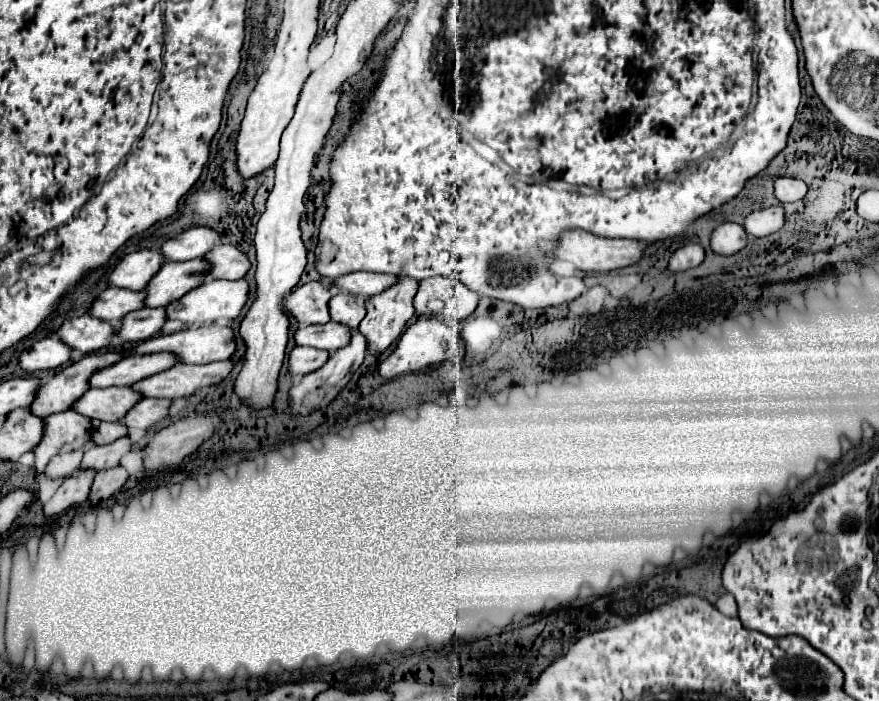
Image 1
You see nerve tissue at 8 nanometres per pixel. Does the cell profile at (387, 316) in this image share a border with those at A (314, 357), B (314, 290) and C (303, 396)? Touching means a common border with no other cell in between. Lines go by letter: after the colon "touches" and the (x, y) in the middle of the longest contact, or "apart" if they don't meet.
A: apart
B: apart
C: touches (363, 335)

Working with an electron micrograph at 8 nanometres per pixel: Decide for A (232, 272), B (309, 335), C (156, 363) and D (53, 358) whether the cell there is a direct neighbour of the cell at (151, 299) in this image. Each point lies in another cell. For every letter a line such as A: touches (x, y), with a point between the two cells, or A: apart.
A: touches (206, 267)
B: apart
C: apart
D: apart

